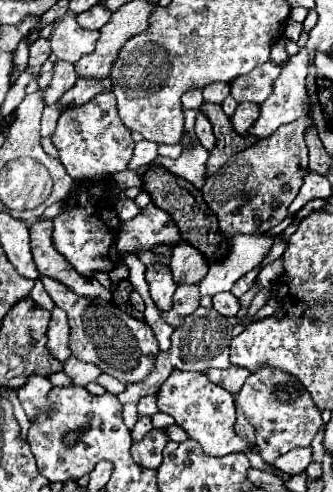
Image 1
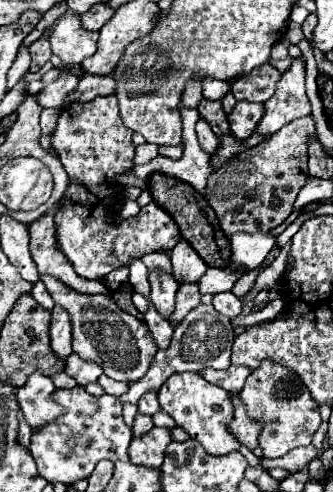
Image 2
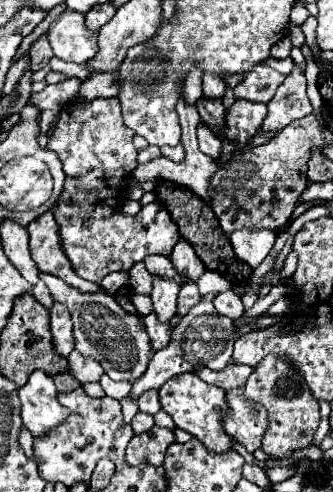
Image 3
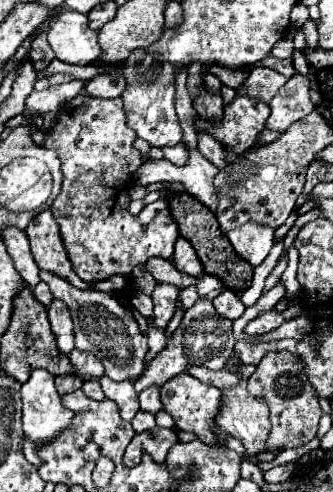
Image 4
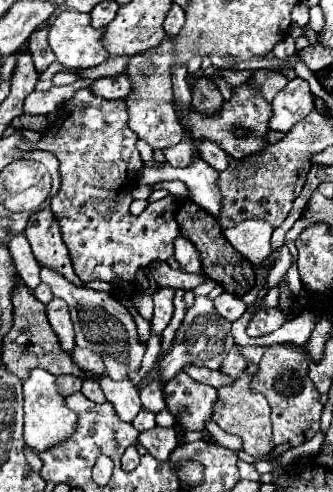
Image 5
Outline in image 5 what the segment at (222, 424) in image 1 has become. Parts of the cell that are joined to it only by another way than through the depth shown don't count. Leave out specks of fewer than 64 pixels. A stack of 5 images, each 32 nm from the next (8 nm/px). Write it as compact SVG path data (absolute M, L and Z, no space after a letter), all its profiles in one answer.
M180 372L164 384L164 400L180 428L204 432L218 402L218 390Z

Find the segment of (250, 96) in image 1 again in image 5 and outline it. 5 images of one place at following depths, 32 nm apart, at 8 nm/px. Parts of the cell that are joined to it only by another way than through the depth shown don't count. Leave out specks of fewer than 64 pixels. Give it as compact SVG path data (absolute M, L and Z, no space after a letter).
M254 70L250 80L256 88L260 88L260 96L268 102L272 102L274 96L288 84L288 78L284 74L272 70Z

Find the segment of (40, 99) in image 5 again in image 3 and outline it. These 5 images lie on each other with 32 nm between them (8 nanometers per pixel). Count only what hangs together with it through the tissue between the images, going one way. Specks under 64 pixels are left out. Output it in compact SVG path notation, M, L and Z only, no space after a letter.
M64 78L58 84L48 84L42 92L30 96L30 102L40 110L60 110L76 92L80 80L78 78Z

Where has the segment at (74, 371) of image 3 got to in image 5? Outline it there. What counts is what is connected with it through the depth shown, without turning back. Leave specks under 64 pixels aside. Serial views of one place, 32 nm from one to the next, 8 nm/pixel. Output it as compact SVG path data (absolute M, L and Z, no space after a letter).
M74 348L72 350L72 360L88 376L102 376L104 374L104 362L94 352L88 352L84 348Z

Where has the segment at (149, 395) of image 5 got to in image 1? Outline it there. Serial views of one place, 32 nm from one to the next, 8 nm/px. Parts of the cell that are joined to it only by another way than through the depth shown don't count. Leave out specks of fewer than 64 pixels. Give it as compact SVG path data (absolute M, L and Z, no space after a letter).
M144 396L140 402L138 402L138 416L152 416L158 412L158 406L156 406L156 396Z

